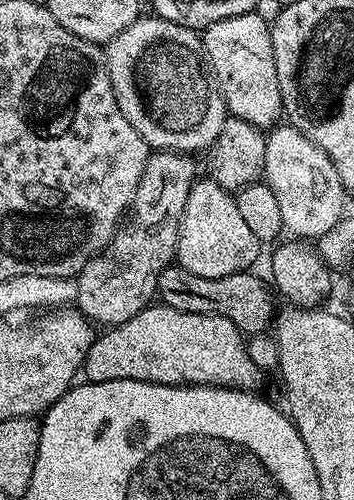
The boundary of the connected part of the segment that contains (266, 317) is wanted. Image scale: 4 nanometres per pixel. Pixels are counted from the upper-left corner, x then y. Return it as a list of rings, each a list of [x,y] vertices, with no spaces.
[[[171,265],[158,275],[156,295],[165,306],[172,309],[180,309],[184,313],[228,317],[228,321],[232,321],[232,325],[236,325],[243,336],[261,335],[269,332],[275,322],[276,295],[265,278],[262,280],[260,276],[254,274],[250,271],[241,271],[228,277],[196,277],[196,273],[188,273],[188,269]]]

